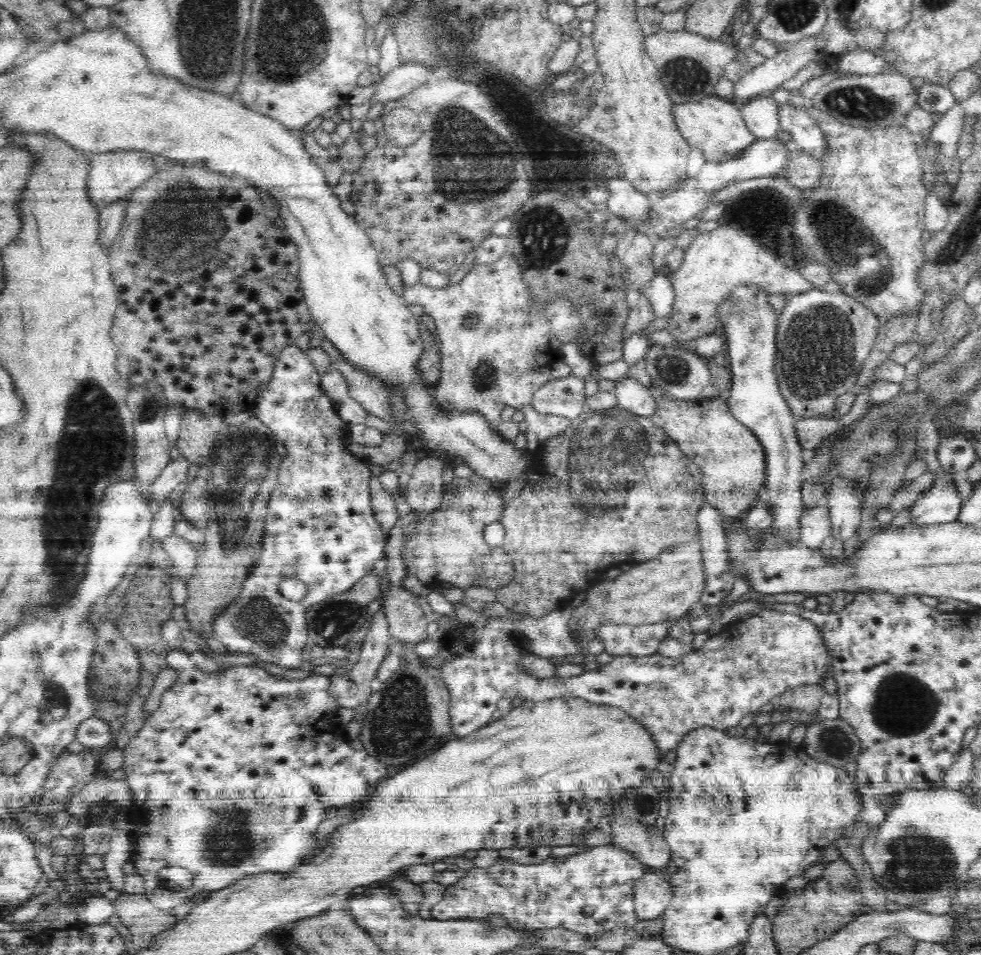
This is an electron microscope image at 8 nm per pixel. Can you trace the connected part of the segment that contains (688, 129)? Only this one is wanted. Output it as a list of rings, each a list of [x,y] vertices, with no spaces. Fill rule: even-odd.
[[[711,95],[699,102],[674,104],[671,114],[682,137],[690,146],[700,149],[706,161],[726,162],[740,157],[757,140],[744,122],[739,108],[740,105],[732,100]]]

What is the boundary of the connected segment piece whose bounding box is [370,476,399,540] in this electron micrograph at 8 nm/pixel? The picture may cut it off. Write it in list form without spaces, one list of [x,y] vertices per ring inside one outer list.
[[[377,476],[370,478],[370,503],[373,506],[376,522],[380,530],[385,533],[387,540],[387,533],[396,526],[399,517],[396,513],[396,502],[393,493],[389,493],[383,488]]]

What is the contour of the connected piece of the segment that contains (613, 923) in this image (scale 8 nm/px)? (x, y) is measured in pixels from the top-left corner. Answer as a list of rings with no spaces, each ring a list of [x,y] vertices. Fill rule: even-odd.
[[[610,845],[590,847],[583,852],[561,858],[550,856],[540,864],[518,864],[500,857],[495,864],[487,868],[475,866],[467,870],[466,875],[456,883],[446,885],[443,898],[431,908],[431,918],[485,920],[492,914],[500,914],[512,928],[537,931],[561,926],[586,937],[594,937],[615,928],[633,927],[639,921],[632,894],[636,881],[645,872],[646,866],[634,860],[630,853]],[[585,906],[594,906],[591,915],[586,914]]]

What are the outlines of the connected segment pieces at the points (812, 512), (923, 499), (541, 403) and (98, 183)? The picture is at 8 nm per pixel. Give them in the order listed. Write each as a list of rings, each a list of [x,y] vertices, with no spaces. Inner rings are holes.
[[[819,503],[813,508],[804,508],[799,524],[800,540],[810,548],[820,546],[831,532],[829,507],[826,503]]]
[[[948,473],[945,477],[935,479],[933,485],[912,504],[909,524],[944,524],[956,521],[962,502],[952,480],[952,473]]]
[[[568,375],[545,382],[534,394],[532,406],[542,414],[555,414],[572,420],[586,410],[585,378]]]
[[[117,150],[92,155],[92,158],[89,158],[90,174],[88,174],[88,182],[86,182],[88,196],[90,196],[88,199],[101,209],[129,196],[136,187],[142,185],[156,172],[152,155],[148,151],[141,150]]]

